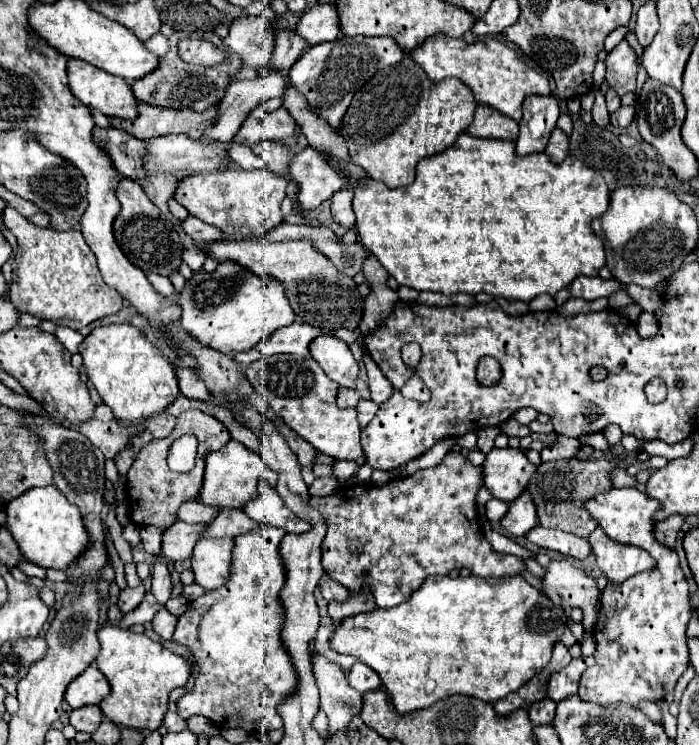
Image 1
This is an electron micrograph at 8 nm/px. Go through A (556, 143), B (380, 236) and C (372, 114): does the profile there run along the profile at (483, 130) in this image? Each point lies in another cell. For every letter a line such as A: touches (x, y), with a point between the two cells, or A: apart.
A: apart
B: touches (489, 138)
C: touches (473, 118)

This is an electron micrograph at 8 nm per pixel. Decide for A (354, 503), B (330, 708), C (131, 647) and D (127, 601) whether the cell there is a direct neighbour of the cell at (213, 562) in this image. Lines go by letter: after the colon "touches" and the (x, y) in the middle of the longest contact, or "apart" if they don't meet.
A: apart
B: apart
C: apart
D: apart

